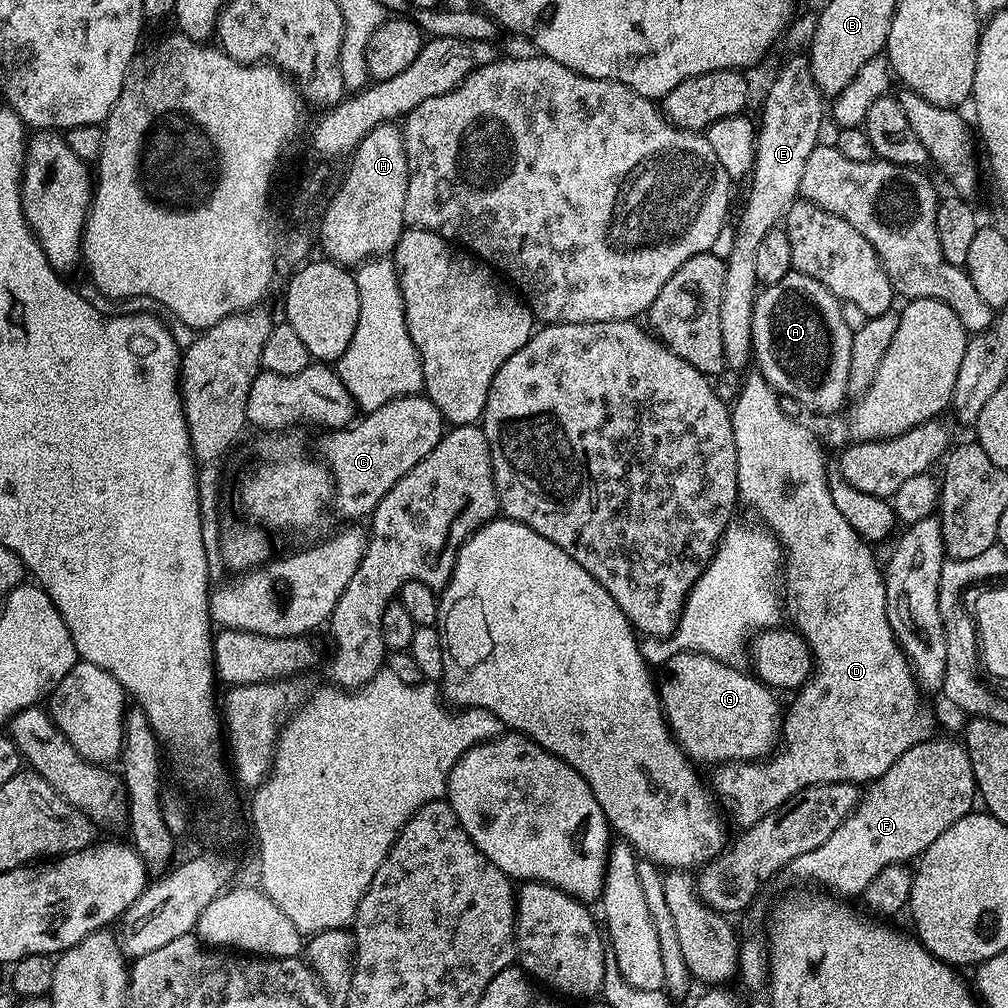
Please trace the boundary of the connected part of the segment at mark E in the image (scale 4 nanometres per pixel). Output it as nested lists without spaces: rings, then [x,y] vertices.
[[[803,55],[788,60],[780,68],[780,73],[772,80],[768,93],[764,96],[764,113],[758,119],[756,134],[756,161],[752,167],[750,183],[752,190],[748,194],[748,202],[744,208],[744,217],[740,220],[740,229],[732,240],[732,249],[726,255],[724,266],[724,289],[722,290],[722,350],[724,362],[729,369],[747,369],[752,354],[752,315],[756,305],[758,291],[758,246],[762,246],[762,238],[770,234],[787,217],[788,211],[800,196],[802,170],[806,170],[806,158],[821,143],[820,127],[826,120],[826,97],[818,90],[812,77],[812,66]]]

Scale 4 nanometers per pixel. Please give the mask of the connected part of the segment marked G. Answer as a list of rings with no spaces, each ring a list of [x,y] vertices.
[[[676,652],[659,669],[660,707],[664,710],[664,719],[668,722],[668,729],[671,730],[672,737],[680,743],[680,749],[688,755],[689,760],[699,762],[701,765],[703,765],[702,763],[712,764],[711,766],[719,765],[721,762],[755,762],[765,759],[777,747],[782,736],[782,707],[780,708],[779,702],[776,701],[778,699],[777,693],[769,688],[767,684],[763,684],[761,680],[757,680],[755,675],[748,673],[747,676],[746,673],[740,671],[744,670],[731,664],[723,664],[720,660],[701,652]]]

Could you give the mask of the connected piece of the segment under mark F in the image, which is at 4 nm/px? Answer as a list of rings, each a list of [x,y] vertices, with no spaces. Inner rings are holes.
[[[933,738],[915,744],[906,750],[906,754],[902,754],[902,758],[898,758],[898,762],[894,762],[894,766],[890,766],[890,770],[886,770],[886,774],[867,785],[856,809],[846,817],[842,826],[838,826],[838,830],[834,830],[834,834],[830,834],[830,838],[826,838],[826,842],[822,842],[822,846],[810,850],[810,854],[798,854],[798,858],[789,862],[786,876],[792,880],[821,884],[824,887],[821,889],[840,898],[859,897],[866,886],[870,886],[870,882],[874,882],[874,878],[886,870],[886,866],[915,861],[930,846],[930,842],[942,834],[942,830],[950,830],[954,822],[973,811],[975,804],[972,803],[977,803],[977,800],[976,775],[968,751],[959,739]]]

